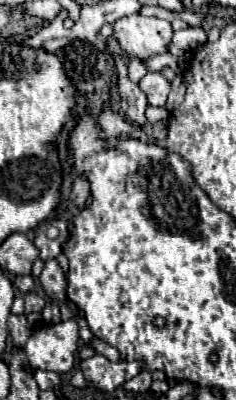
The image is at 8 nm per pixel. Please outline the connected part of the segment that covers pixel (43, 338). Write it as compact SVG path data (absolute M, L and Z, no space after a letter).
M71 318L35 330L27 340L25 354L35 370L41 368L65 374L75 366L77 342L79 342L79 328L77 322Z

